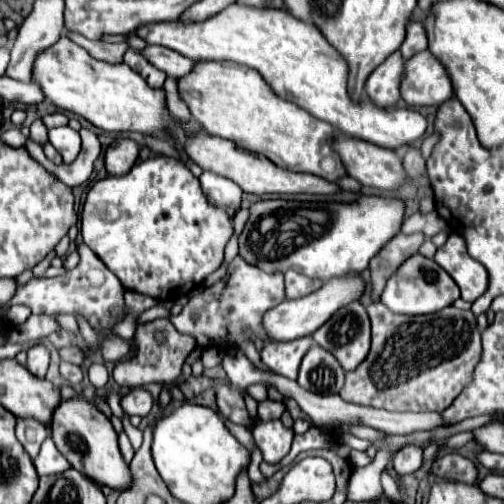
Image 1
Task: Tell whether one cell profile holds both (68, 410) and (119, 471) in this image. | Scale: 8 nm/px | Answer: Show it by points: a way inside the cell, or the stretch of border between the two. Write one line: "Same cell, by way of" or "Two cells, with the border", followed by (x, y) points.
Same cell, by way of (94, 441)

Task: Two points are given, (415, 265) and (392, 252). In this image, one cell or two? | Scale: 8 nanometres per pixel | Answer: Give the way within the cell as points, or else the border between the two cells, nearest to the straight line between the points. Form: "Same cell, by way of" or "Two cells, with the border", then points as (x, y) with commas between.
Two cells, with the border (381, 302), (381, 295), (389, 277), (397, 271), (398, 266), (401, 266), (402, 262), (405, 262), (411, 255), (418, 252)

